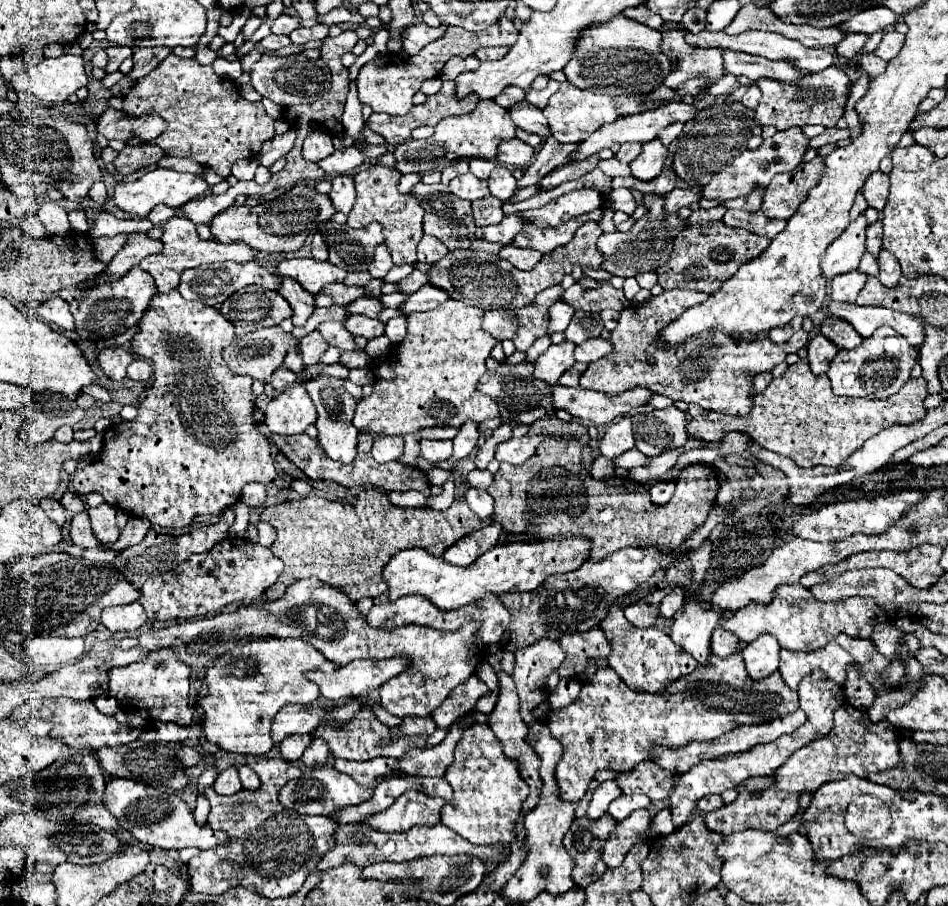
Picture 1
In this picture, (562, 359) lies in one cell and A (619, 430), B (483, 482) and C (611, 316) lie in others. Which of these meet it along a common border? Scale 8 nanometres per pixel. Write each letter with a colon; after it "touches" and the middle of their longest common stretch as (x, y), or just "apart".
A: apart
B: apart
C: apart

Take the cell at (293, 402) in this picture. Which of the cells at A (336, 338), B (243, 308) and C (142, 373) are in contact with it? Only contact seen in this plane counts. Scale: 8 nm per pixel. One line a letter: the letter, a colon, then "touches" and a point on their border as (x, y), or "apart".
A: apart
B: apart
C: apart

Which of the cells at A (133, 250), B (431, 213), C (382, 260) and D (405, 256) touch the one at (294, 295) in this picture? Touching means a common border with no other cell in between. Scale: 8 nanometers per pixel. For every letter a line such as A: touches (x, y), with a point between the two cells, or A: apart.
A: apart
B: apart
C: apart
D: apart

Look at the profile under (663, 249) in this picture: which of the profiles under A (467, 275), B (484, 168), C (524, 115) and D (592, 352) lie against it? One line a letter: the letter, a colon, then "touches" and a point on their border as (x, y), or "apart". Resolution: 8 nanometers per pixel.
A: touches (600, 251)
B: apart
C: apart
D: apart

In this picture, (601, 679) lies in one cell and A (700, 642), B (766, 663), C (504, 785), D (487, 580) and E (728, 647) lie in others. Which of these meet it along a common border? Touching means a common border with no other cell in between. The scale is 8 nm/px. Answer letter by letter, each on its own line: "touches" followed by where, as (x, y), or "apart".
A: touches (706, 661)
B: touches (748, 673)
C: apart
D: apart
E: touches (725, 656)

